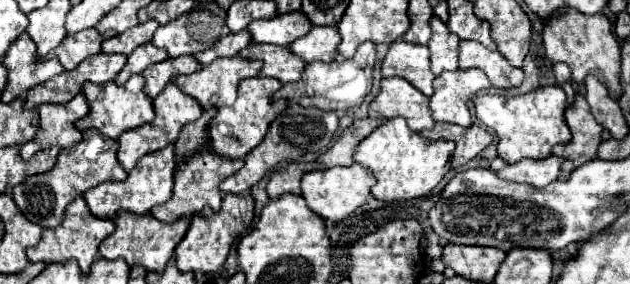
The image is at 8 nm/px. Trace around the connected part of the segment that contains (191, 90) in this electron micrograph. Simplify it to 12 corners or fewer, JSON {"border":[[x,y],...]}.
{"border":[[217,58],[173,78],[205,110],[233,104],[259,60]]}

